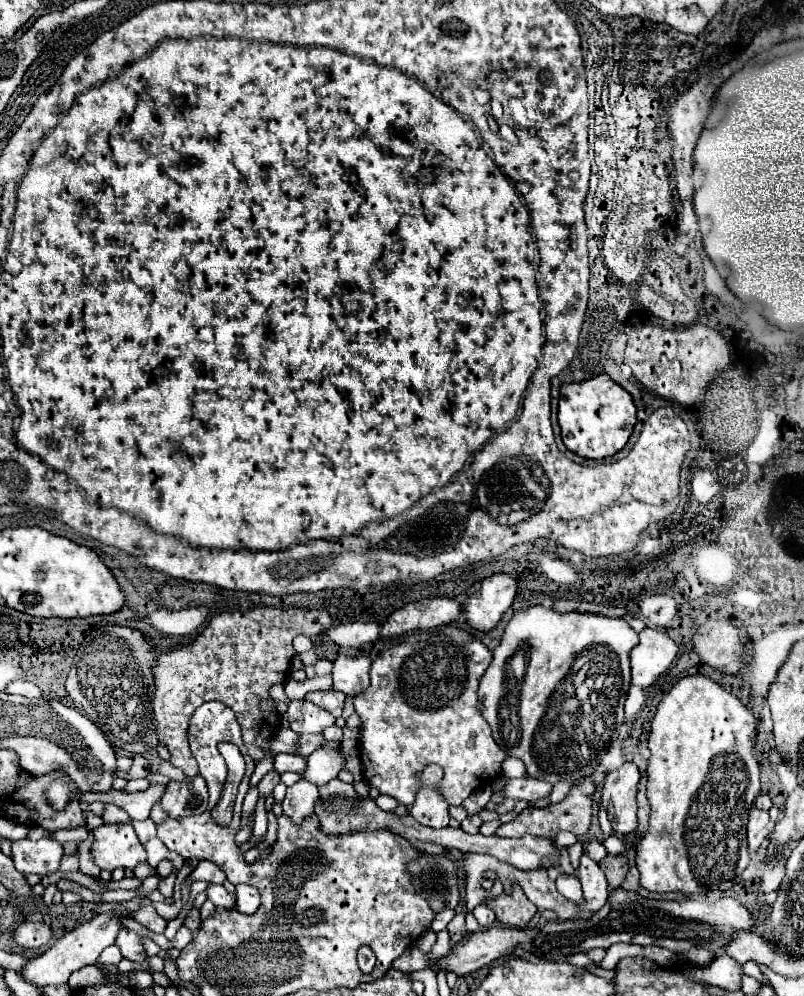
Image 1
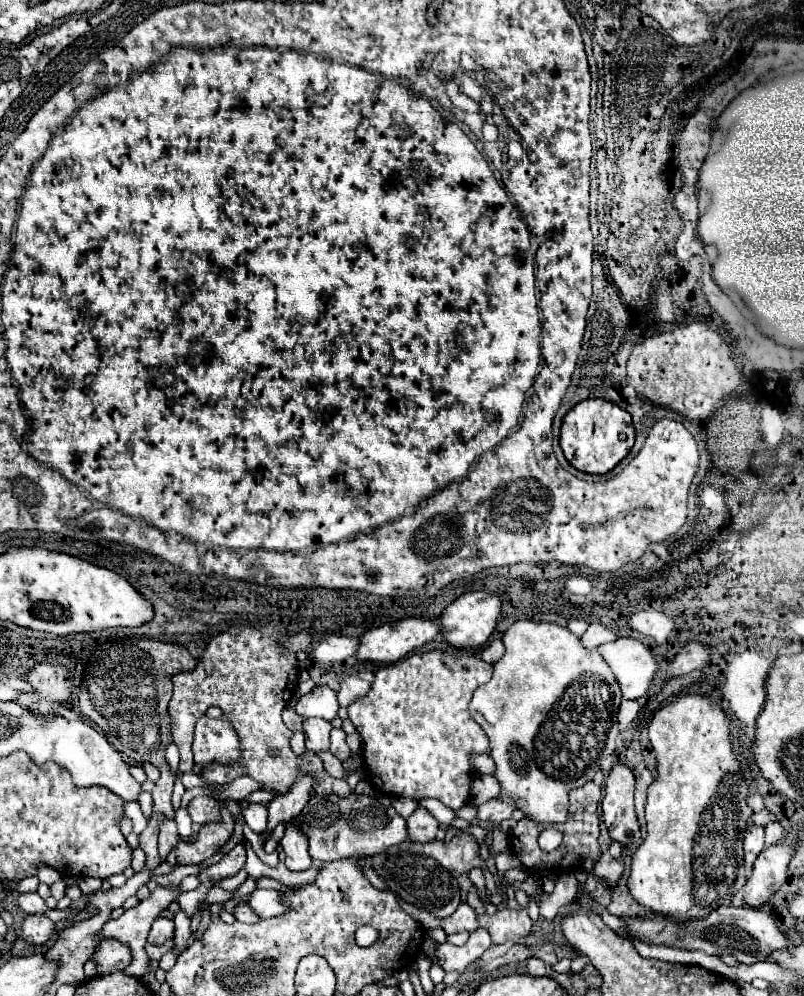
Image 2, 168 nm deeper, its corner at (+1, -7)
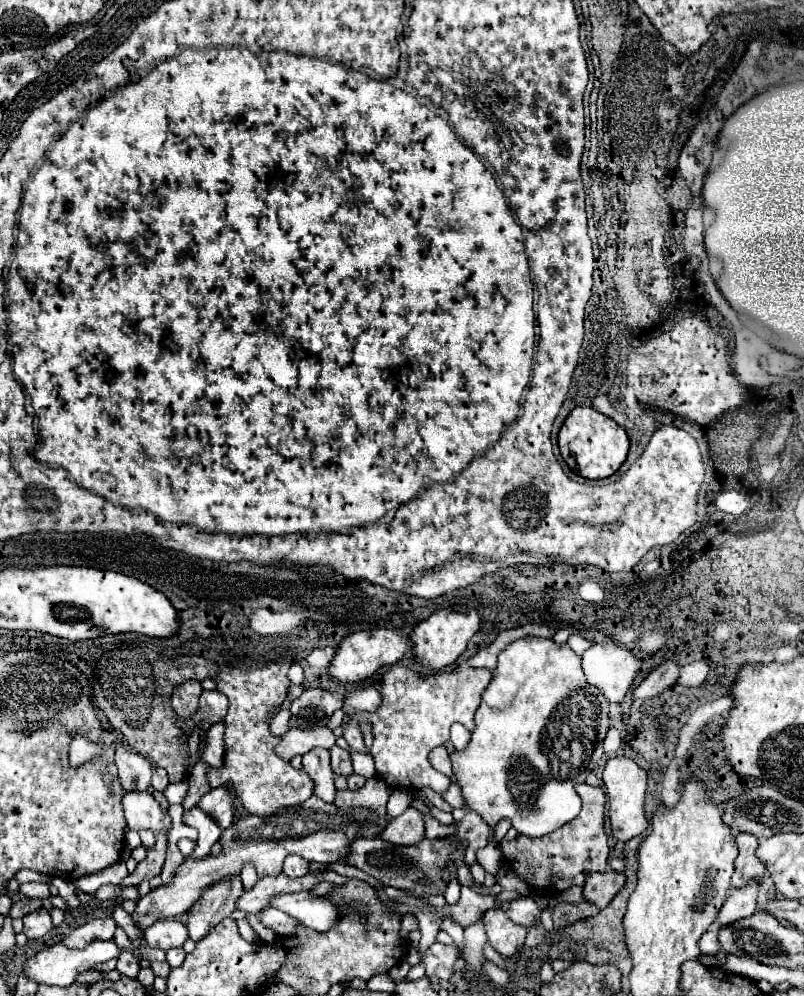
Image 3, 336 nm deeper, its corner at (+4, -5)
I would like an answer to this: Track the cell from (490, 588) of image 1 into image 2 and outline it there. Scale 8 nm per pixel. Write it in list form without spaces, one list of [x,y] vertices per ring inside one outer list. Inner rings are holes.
[[[473,591],[465,593],[459,599],[455,599],[441,615],[441,635],[447,645],[453,649],[475,649],[483,645],[489,635],[495,629],[497,617],[501,613],[501,599],[497,595],[485,593],[485,591]]]

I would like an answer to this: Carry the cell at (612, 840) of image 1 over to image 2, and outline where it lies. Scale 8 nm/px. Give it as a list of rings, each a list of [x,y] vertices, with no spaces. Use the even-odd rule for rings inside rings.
[[[601,857],[599,863],[595,863],[591,875],[595,875],[597,879],[601,879],[609,889],[615,889],[617,881],[621,879],[621,873],[623,873],[623,863],[621,861],[615,861],[611,857]]]

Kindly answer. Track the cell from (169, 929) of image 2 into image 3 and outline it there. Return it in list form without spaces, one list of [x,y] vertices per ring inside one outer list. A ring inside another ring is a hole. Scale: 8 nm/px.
[[[162,919],[156,921],[152,927],[144,931],[144,937],[150,947],[158,949],[170,949],[170,947],[180,947],[188,939],[188,931],[182,921],[176,919]]]

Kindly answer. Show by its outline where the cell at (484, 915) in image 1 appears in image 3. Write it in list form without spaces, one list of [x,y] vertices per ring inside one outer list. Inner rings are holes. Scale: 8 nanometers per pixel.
[[[434,943],[424,951],[424,965],[426,965],[426,975],[436,975],[440,979],[450,979],[454,973],[454,965],[460,957],[460,951],[456,945],[444,945],[444,943]]]

